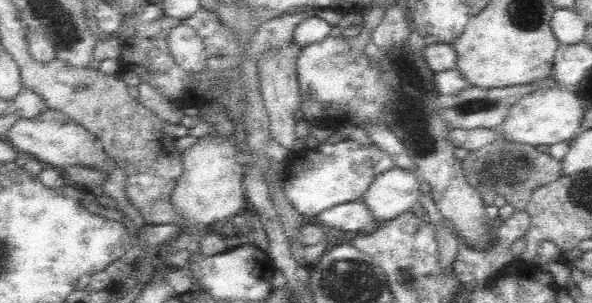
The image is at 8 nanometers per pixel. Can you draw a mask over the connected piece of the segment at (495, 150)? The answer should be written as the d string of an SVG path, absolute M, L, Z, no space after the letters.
M500 136L498 140L472 150L468 154L466 160L462 160L460 164L466 182L478 192L484 194L488 190L492 190L496 196L504 196L508 200L508 204L512 204L516 208L516 212L524 212L532 194L540 188L540 186L548 186L552 182L556 182L558 178L562 178L562 160L554 160L548 152L540 152L534 146L524 146L520 142L512 142L506 140L504 136Z

